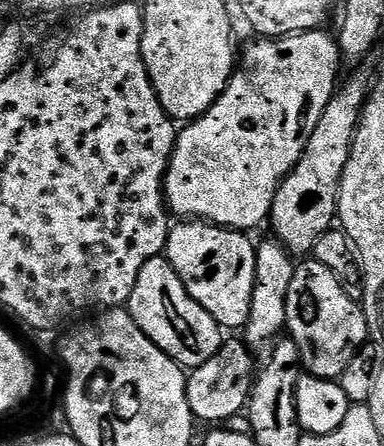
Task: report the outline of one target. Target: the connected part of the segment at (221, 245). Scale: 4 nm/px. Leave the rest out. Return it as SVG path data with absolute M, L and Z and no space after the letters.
M178 221L171 226L170 235L166 239L166 249L164 258L172 265L172 269L176 269L176 273L180 277L180 281L184 281L184 285L188 289L188 293L196 300L206 312L217 321L218 326L223 329L229 327L238 327L238 329L245 328L248 321L248 313L252 305L252 293L254 292L254 270L256 269L256 257L254 256L256 247L252 242L250 244L251 236L241 231L232 231L228 227L215 227L213 223L205 221Z

